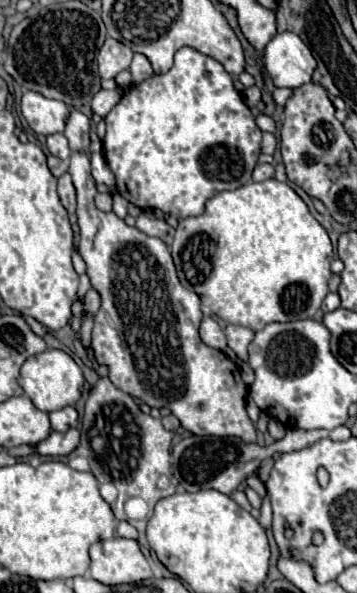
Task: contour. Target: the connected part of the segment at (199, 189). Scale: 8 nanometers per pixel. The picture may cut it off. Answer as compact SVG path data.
M181 48L169 72L153 74L145 82L131 86L105 116L105 122L105 158L115 174L119 194L141 210L159 208L179 220L201 214L205 202L215 192L235 190L251 182L251 172L261 152L261 130L241 94L235 90L233 78L219 62L193 48Z

